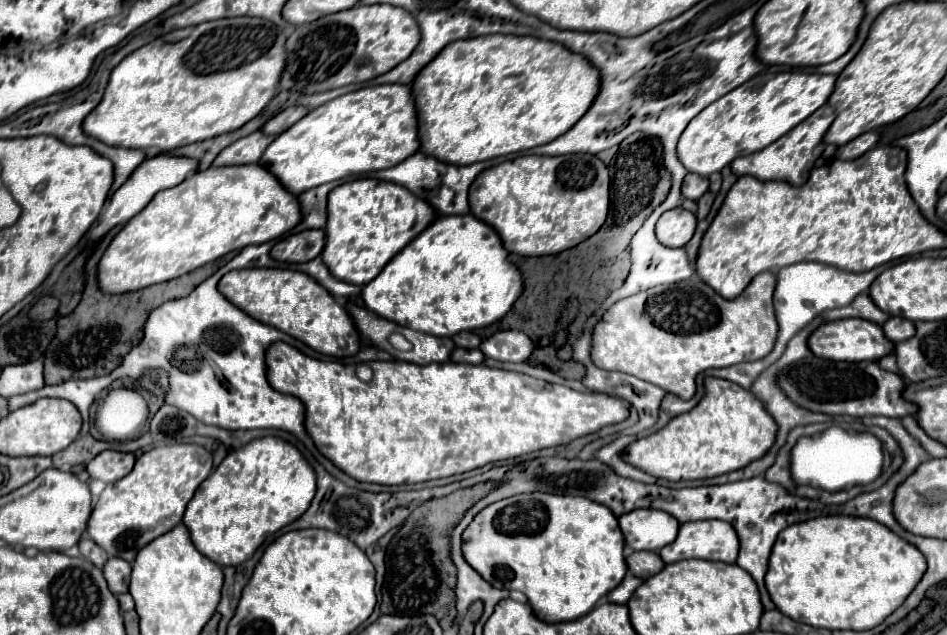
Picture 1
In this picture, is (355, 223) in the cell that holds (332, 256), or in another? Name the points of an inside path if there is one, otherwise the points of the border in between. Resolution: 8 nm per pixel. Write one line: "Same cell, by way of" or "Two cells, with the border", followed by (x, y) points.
Same cell, by way of (337, 239)

